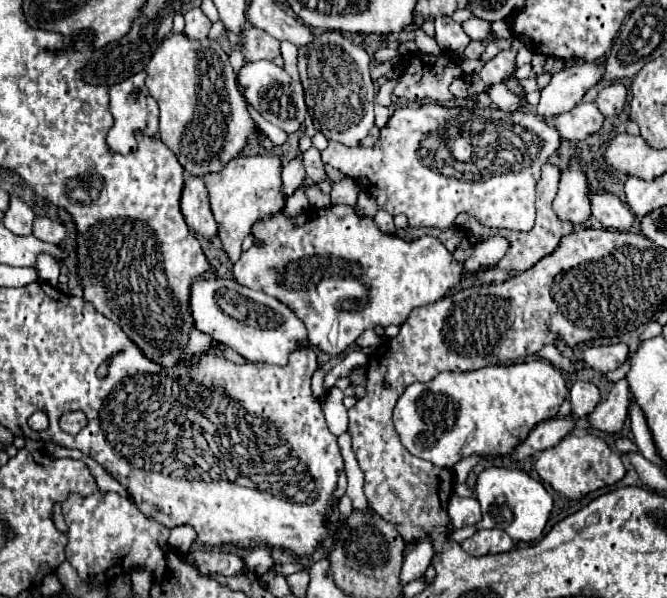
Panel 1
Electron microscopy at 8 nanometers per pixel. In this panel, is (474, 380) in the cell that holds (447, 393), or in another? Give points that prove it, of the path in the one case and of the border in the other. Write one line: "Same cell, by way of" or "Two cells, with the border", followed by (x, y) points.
Same cell, by way of (463, 390)

